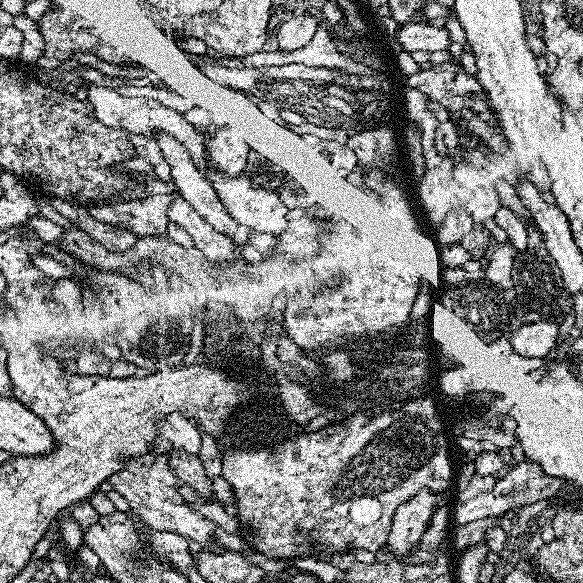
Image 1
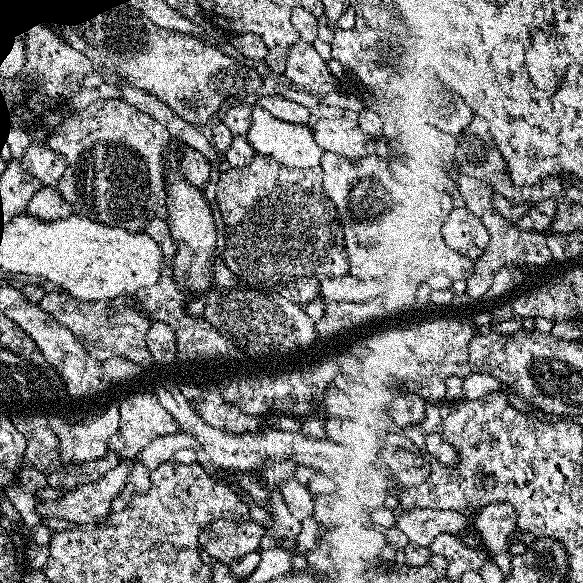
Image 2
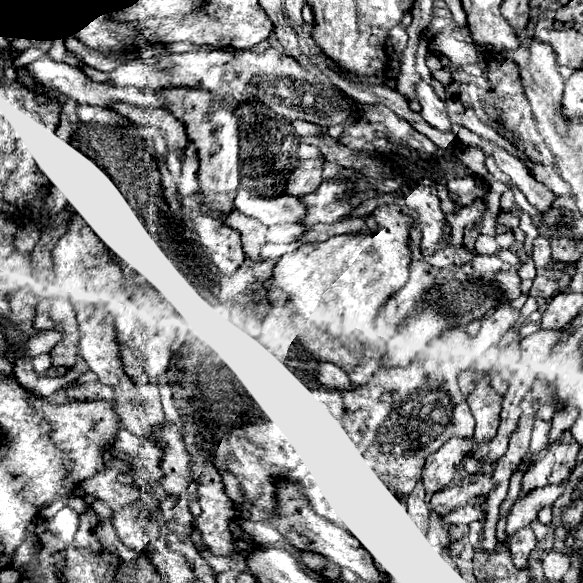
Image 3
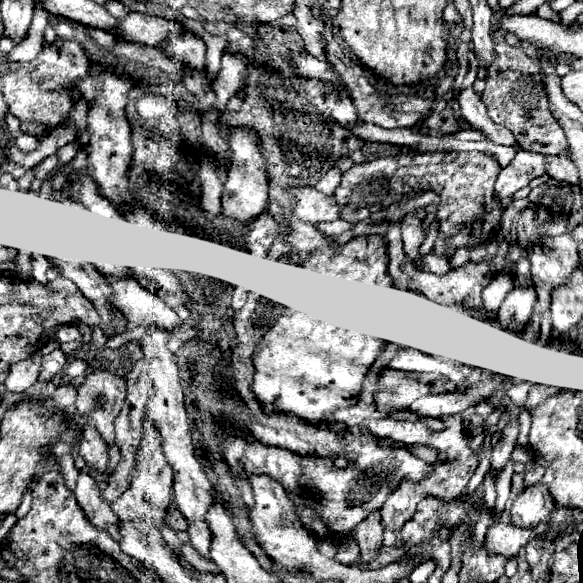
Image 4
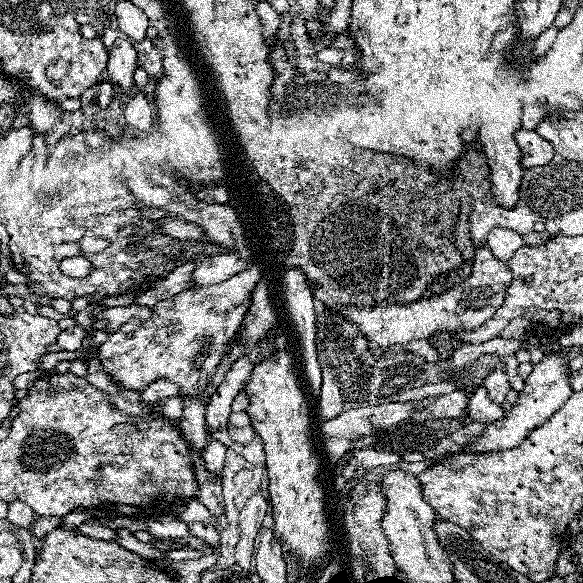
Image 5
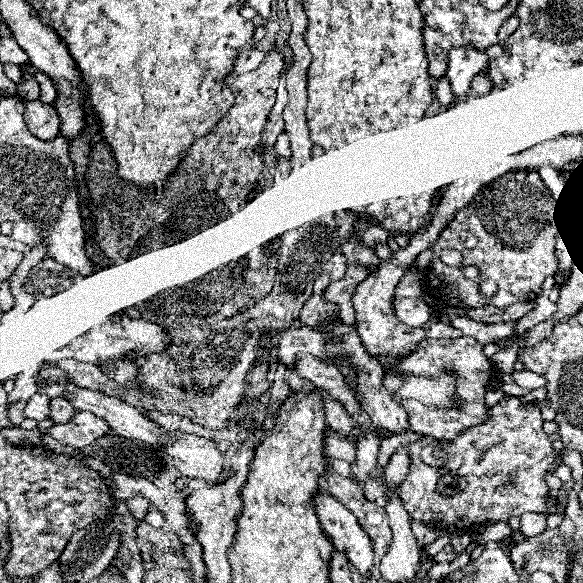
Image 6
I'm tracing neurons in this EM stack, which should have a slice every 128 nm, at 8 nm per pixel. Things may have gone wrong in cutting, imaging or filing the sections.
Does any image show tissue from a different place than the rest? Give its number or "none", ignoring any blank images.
2

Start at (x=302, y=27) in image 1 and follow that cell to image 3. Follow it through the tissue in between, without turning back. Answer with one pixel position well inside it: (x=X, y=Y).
(x=294, y=0)

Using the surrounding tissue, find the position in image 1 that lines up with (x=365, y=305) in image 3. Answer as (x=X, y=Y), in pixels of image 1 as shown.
(x=371, y=343)

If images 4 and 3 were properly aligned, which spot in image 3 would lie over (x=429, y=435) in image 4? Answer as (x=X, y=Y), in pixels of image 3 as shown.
(x=462, y=374)

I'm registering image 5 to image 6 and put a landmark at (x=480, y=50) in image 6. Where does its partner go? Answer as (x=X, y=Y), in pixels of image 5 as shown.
(x=107, y=54)

